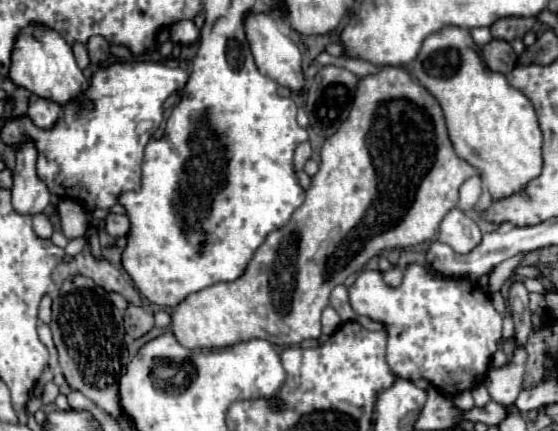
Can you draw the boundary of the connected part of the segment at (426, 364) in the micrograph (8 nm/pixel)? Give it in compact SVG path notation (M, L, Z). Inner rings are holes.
M410 263L404 269L404 279L398 287L386 285L380 271L364 269L350 287L350 305L358 315L366 315L384 325L388 337L386 361L398 377L410 381L426 379L446 395L458 395L480 383L502 337L502 315L492 307L488 293L480 285L468 279L456 281L430 275L430 269L424 263Z

